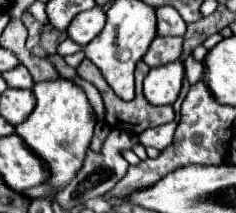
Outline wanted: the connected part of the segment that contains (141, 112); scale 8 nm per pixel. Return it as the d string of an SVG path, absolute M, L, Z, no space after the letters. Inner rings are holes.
M84 59L80 65L78 65L78 75L84 79L84 81L90 81L92 85L96 85L96 89L100 91L102 99L104 99L104 105L106 105L106 123L112 127L112 129L122 129L122 131L132 131L132 133L142 133L144 129L148 127L158 127L158 125L164 125L164 123L170 123L174 119L174 109L172 105L166 105L166 107L156 107L152 103L148 103L148 99L144 97L142 93L142 81L144 81L144 75L150 71L150 67L144 63L144 61L138 61L136 65L136 97L132 101L124 101L120 97L116 97L116 93L112 91L112 87L106 83L106 79L102 77L100 69L90 61L90 59Z

